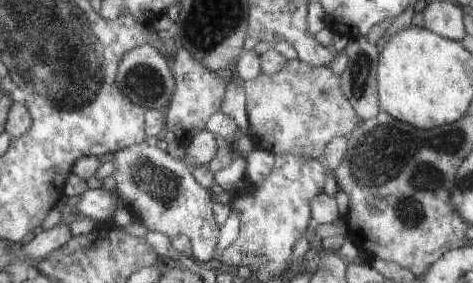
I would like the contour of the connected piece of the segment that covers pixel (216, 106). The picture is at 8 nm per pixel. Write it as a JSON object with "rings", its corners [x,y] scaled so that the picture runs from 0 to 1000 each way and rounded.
{"rings":[[[385,163],[370,194],[368,247],[374,272],[374,311],[362,367],[353,382],[353,449],[385,509],[395,512],[421,470],[427,470],[442,428],[461,396],[469,396],[474,350],[482,329],[482,290],[499,290],[495,254],[450,254],[438,230],[425,226],[416,201],[393,166]]]}

